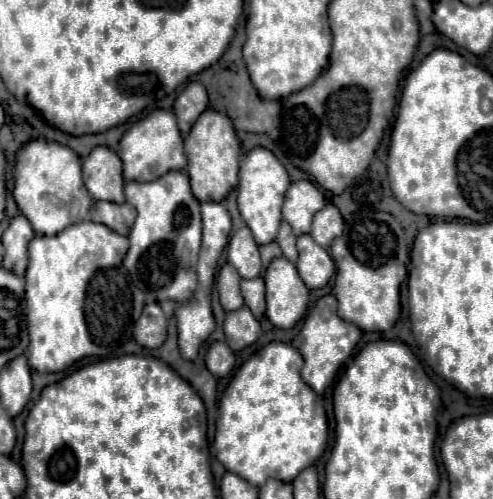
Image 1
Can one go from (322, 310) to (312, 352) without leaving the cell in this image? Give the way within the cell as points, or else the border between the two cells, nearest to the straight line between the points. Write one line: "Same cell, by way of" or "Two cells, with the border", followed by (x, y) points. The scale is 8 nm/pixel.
Same cell, by way of (311, 330)

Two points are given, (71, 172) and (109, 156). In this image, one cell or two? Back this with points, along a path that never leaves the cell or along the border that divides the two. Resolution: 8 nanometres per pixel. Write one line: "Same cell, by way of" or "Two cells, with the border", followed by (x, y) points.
Two cells, with the border (82, 160), (82, 174), (84, 186), (89, 190), (89, 193), (92, 195), (93, 201)

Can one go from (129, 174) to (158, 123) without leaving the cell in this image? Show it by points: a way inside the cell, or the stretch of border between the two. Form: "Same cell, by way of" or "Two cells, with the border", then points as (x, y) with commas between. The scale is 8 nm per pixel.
Same cell, by way of (147, 155)

